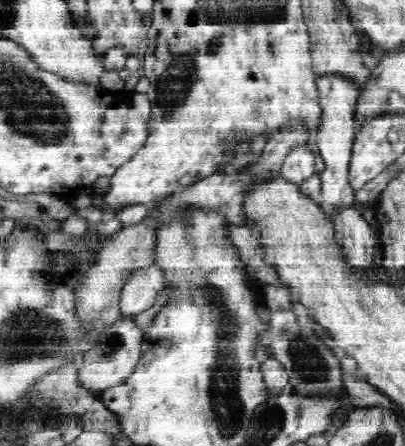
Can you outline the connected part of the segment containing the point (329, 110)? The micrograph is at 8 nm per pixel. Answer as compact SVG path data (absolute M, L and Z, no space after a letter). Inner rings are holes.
M325 74L317 77L316 87L319 93L322 122L315 134L313 146L325 163L325 169L320 172L322 193L317 203L332 220L337 210L349 208L355 200L355 190L352 190L348 181L348 170L353 144L359 132L359 126L355 121L355 106L357 106L360 90L352 78L345 78L340 74Z

